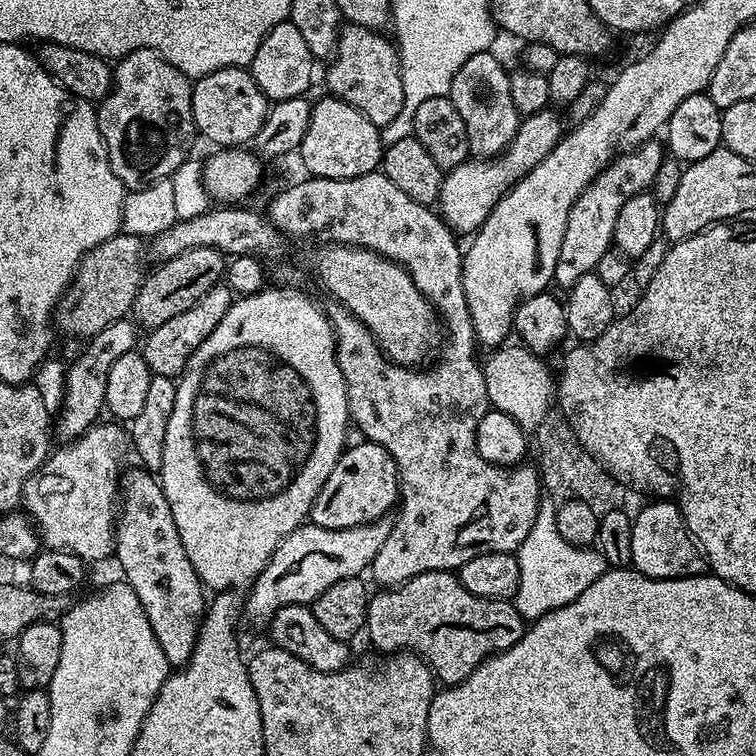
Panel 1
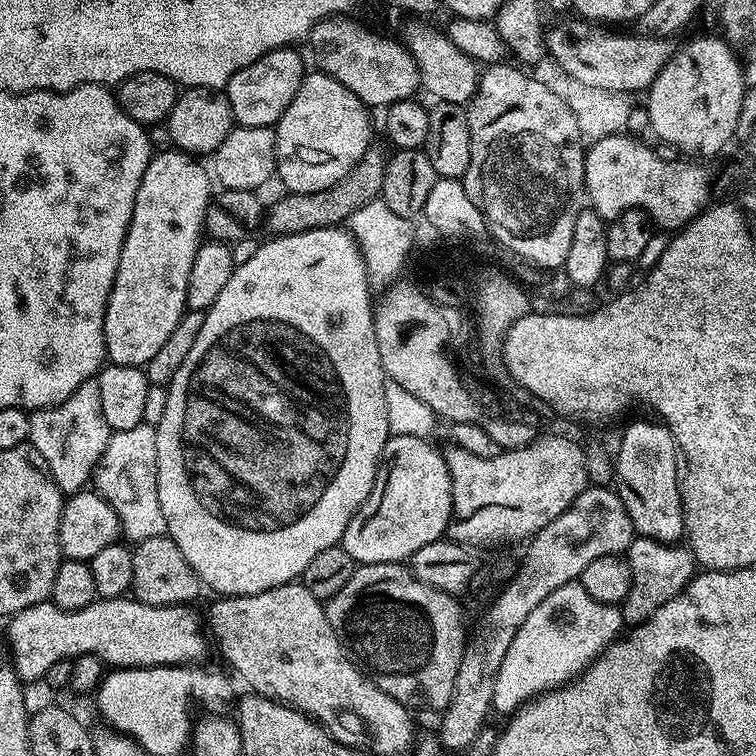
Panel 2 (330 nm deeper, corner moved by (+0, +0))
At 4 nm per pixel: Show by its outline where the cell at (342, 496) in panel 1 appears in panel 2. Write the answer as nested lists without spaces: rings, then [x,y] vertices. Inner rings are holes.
[[[389,435],[388,441],[380,455],[376,469],[374,486],[362,502],[362,506],[354,514],[354,518],[346,526],[342,547],[350,558],[361,564],[399,564],[407,561],[422,546],[430,546],[430,542],[441,539],[452,523],[452,478],[448,469],[448,461],[443,451],[439,452],[434,445],[422,437]]]

